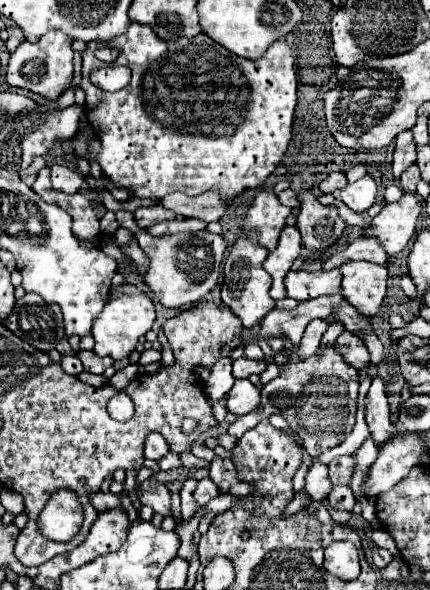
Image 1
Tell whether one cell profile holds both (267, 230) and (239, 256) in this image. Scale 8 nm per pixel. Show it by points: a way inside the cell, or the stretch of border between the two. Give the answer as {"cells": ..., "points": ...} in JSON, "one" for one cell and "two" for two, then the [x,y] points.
{"cells":"two","points":[[240,233],[248,234],[251,232],[257,232],[258,243],[262,247],[265,247],[269,252]]}

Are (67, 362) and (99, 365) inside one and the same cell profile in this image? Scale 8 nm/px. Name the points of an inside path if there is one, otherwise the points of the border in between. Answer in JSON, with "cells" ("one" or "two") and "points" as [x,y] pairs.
{"cells":"two","points":[[77,355],[82,360],[84,371]]}

